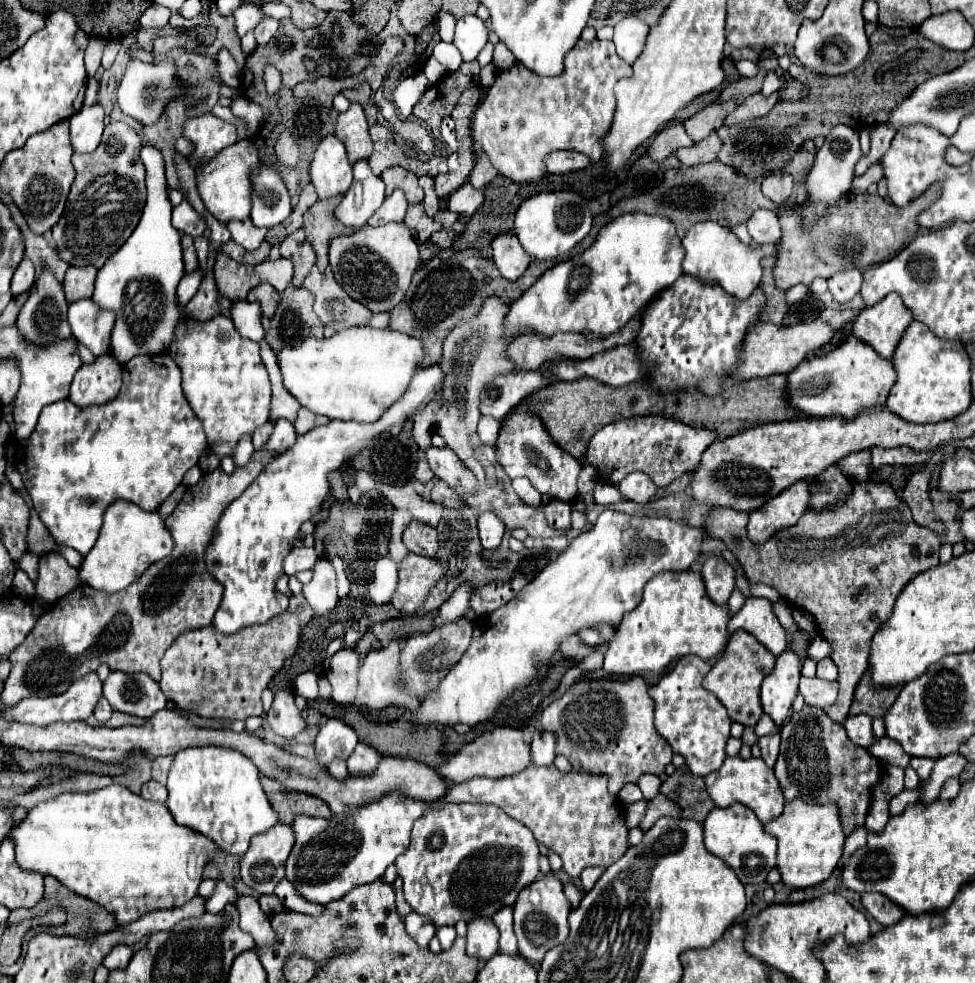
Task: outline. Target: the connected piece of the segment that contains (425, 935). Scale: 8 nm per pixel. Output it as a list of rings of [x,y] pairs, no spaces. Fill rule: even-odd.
[[[411,912],[405,916],[405,930],[421,948],[427,948],[429,940],[435,936],[433,924],[427,918],[419,916],[417,912]]]

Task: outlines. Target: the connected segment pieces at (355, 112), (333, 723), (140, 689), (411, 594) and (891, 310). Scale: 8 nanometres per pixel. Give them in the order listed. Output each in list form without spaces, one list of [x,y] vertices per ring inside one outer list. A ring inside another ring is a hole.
[[[351,104],[347,112],[339,114],[335,134],[345,144],[351,164],[355,164],[357,160],[367,160],[371,156],[373,144],[369,136],[369,126],[363,108],[359,104]]]
[[[329,718],[315,738],[317,762],[327,768],[333,760],[347,760],[355,750],[357,742],[357,734],[351,726],[341,720]]]
[[[111,672],[103,682],[103,696],[113,710],[141,718],[151,718],[155,712],[163,710],[167,702],[159,684],[147,674]]]
[[[407,554],[399,564],[399,586],[391,604],[405,614],[413,614],[425,602],[429,590],[447,576],[449,562],[429,556]]]
[[[897,294],[885,296],[875,306],[863,308],[853,324],[853,336],[871,344],[883,358],[893,358],[893,348],[913,322],[913,314],[905,310],[905,304]]]

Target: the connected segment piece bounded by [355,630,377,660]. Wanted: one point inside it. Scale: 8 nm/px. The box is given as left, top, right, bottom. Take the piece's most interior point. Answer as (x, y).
(368, 642)

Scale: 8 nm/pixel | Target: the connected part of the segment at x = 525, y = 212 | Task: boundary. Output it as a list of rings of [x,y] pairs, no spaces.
[[[539,192],[527,198],[515,214],[515,236],[533,260],[545,262],[569,254],[591,230],[593,216],[587,202],[575,192]]]

